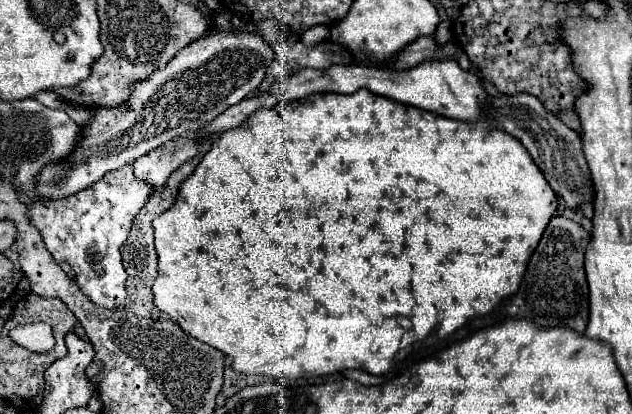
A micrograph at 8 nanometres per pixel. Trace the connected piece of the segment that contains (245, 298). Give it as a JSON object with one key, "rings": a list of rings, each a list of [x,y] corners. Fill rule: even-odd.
{"rings":[[[358,89],[352,95],[314,93],[304,99],[278,103],[270,109],[258,109],[242,125],[222,133],[202,157],[196,171],[182,183],[176,203],[154,219],[158,253],[158,277],[152,285],[154,303],[188,335],[228,355],[238,373],[290,380],[330,375],[345,369],[384,375],[390,371],[394,355],[404,339],[404,329],[398,325],[396,315],[412,319],[412,329],[416,329],[414,337],[422,341],[428,335],[446,337],[468,319],[490,311],[490,307],[518,291],[526,263],[556,209],[558,197],[530,159],[530,153],[518,139],[504,133],[488,119],[478,119],[476,123],[448,119],[374,95],[368,89]]]}

